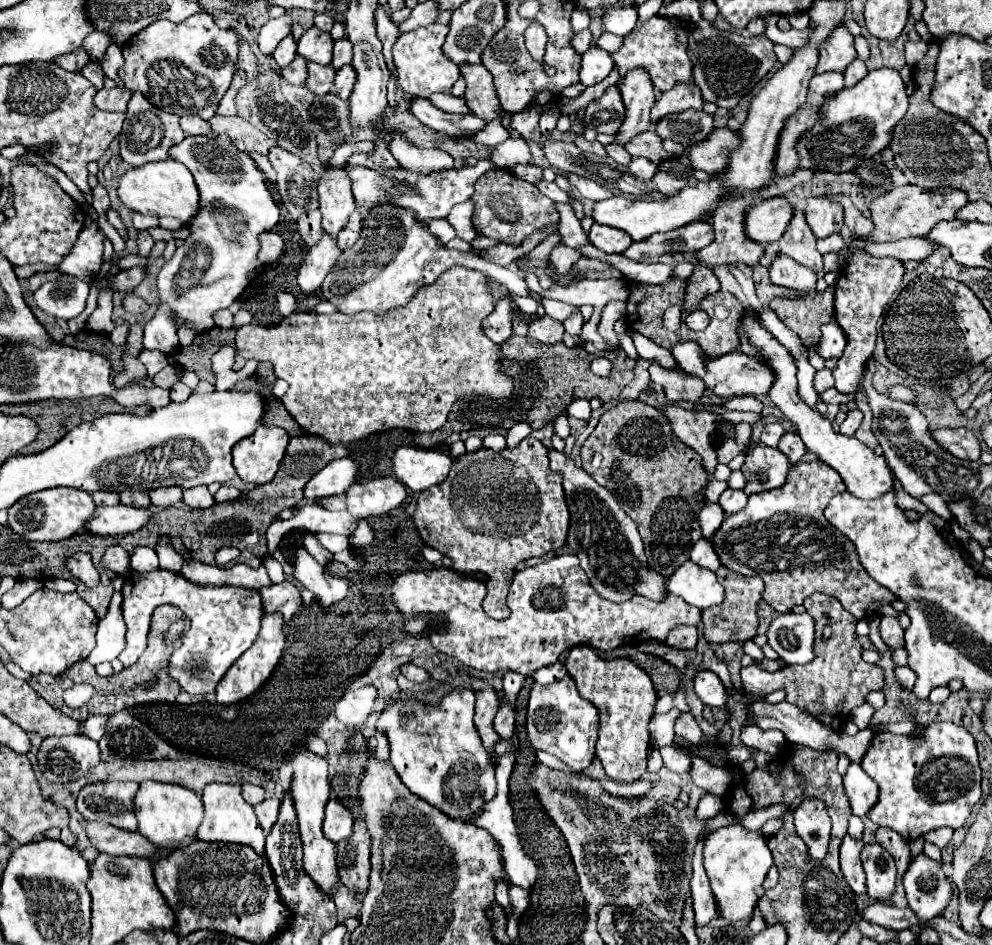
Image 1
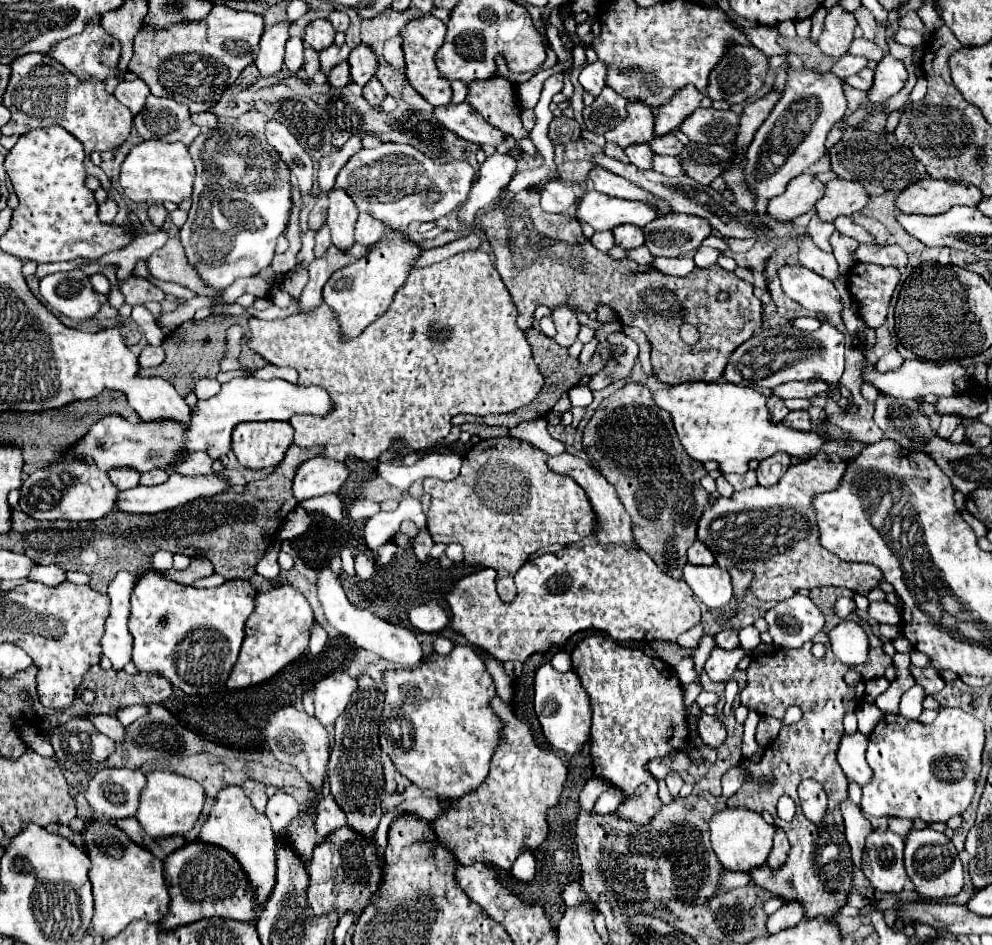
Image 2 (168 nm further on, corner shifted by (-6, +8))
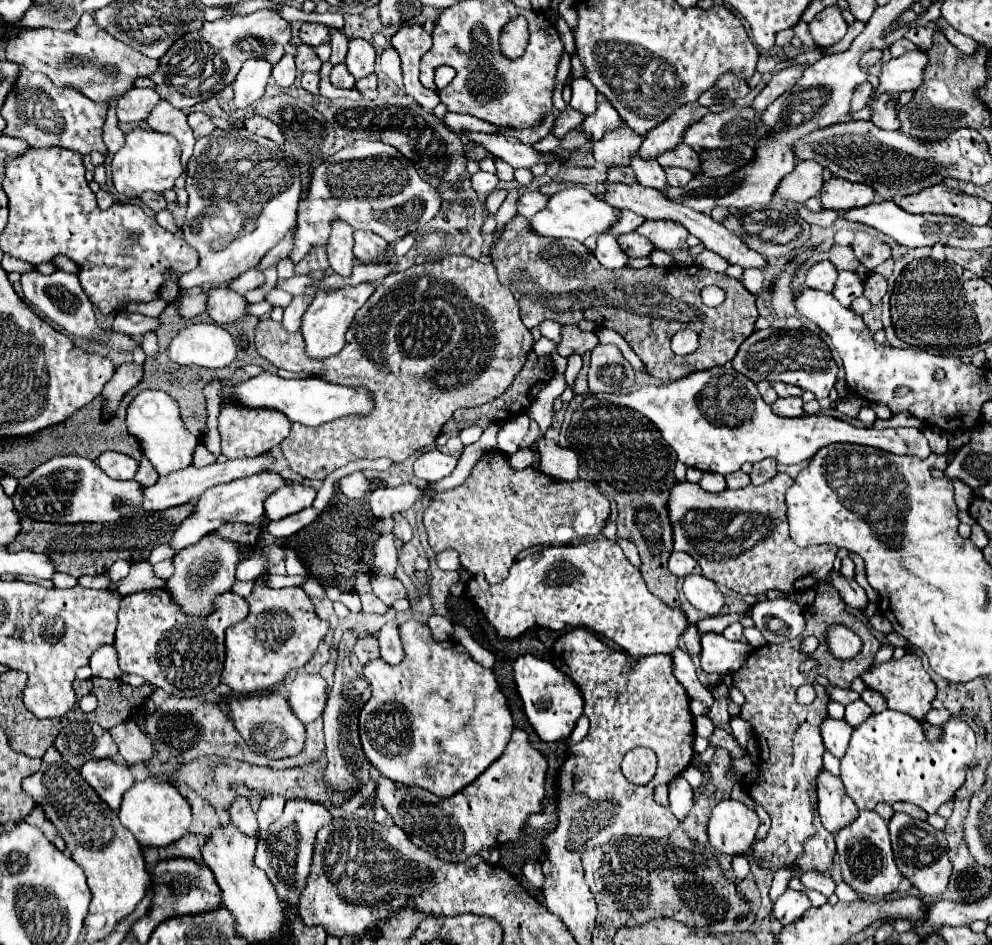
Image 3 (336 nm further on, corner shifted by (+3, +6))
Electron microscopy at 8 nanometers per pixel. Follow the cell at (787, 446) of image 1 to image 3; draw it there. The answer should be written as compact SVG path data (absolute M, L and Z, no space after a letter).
M780 397L772 405L772 411L780 417L802 417L804 415L802 399L800 397Z

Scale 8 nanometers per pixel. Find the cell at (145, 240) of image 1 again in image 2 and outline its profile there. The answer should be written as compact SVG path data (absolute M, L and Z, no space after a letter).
M153 203L151 207L149 207L149 219L151 219L151 223L155 225L155 227L163 227L163 223L165 223L165 219L167 219L167 211L165 211L165 207L163 205L159 205L159 203Z

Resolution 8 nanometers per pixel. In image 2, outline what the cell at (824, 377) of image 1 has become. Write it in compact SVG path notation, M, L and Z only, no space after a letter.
M827 321L813 333L789 325L767 327L761 329L761 335L753 335L749 341L745 341L733 351L723 373L723 381L771 391L787 381L807 381L817 377L831 383L833 399L837 401L837 385L843 375L843 353L845 335Z

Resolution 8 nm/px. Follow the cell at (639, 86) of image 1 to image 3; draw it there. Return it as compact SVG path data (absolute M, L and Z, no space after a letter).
M622 127L606 133L600 141L594 143L592 155L596 161L610 167L628 167L632 155L638 153L642 137L634 133L630 127Z

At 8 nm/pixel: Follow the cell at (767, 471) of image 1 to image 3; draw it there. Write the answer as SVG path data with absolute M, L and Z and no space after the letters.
M762 459L754 465L754 469L750 473L750 479L752 479L754 485L762 485L768 479L772 479L776 473L778 473L776 471L776 461L774 459Z

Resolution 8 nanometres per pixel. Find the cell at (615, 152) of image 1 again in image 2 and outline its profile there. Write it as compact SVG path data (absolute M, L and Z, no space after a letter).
M629 145L629 149L625 149L629 161L633 165L637 165L639 169L651 169L651 159L653 159L653 151L649 145Z

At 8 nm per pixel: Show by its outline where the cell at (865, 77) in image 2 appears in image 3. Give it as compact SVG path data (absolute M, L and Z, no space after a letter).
M862 83L860 87L856 87L856 91L854 91L854 95L852 95L850 111L858 111L858 109L862 109L862 107L868 103L870 93L872 93L872 85L870 85L870 83Z

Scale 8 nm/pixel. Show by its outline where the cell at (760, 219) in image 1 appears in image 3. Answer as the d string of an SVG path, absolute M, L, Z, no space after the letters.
M798 161L796 171L780 181L776 195L780 195L784 201L804 203L820 193L820 187L824 185L822 171L824 169L816 161Z

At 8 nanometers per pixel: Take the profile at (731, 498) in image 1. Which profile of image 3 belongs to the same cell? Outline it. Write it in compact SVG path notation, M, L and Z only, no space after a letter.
M736 471L736 473L730 473L726 477L726 483L728 483L730 489L740 489L740 487L750 485L750 477L746 473L742 473L742 471Z

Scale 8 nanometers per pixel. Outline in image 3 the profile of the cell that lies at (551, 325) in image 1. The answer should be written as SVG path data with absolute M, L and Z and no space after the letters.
M570 325L570 327L562 327L562 343L558 345L556 351L562 357L570 357L572 353L584 355L586 351L592 351L596 345L598 345L598 337L594 331L584 333L576 325Z

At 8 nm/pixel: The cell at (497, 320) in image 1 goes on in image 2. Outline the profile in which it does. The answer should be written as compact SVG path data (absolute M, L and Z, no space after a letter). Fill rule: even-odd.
M529 187L519 193L503 189L497 205L487 209L479 217L479 225L495 251L495 267L517 307L519 329L527 329L533 325L533 311L541 303L551 309L557 305L569 305L571 309L583 313L591 313L597 307L597 303L605 303L621 315L623 325L643 329L651 343L653 371L659 377L659 381L667 385L679 385L685 381L719 381L729 361L729 355L761 327L761 301L755 297L753 285L739 279L735 273L711 265L703 269L695 267L685 277L671 277L651 269L649 265L639 265L631 259L615 261L589 243L589 239L581 231L581 225L571 215L545 213L541 209L541 195L537 187ZM721 291L729 293L729 299L723 303L717 301L717 295ZM681 323L691 323L699 329L701 339L697 345L687 345L679 337Z

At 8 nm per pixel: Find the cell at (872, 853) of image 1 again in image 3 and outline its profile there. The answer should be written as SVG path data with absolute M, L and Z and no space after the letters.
M860 811L858 817L848 825L842 827L840 831L836 831L836 853L838 853L838 861L840 861L840 869L842 869L842 879L862 897L886 897L898 891L898 885L902 881L902 875L894 863L894 853L890 847L890 835L888 835L888 827L884 823L884 819L880 819L880 815L876 815L876 811Z

